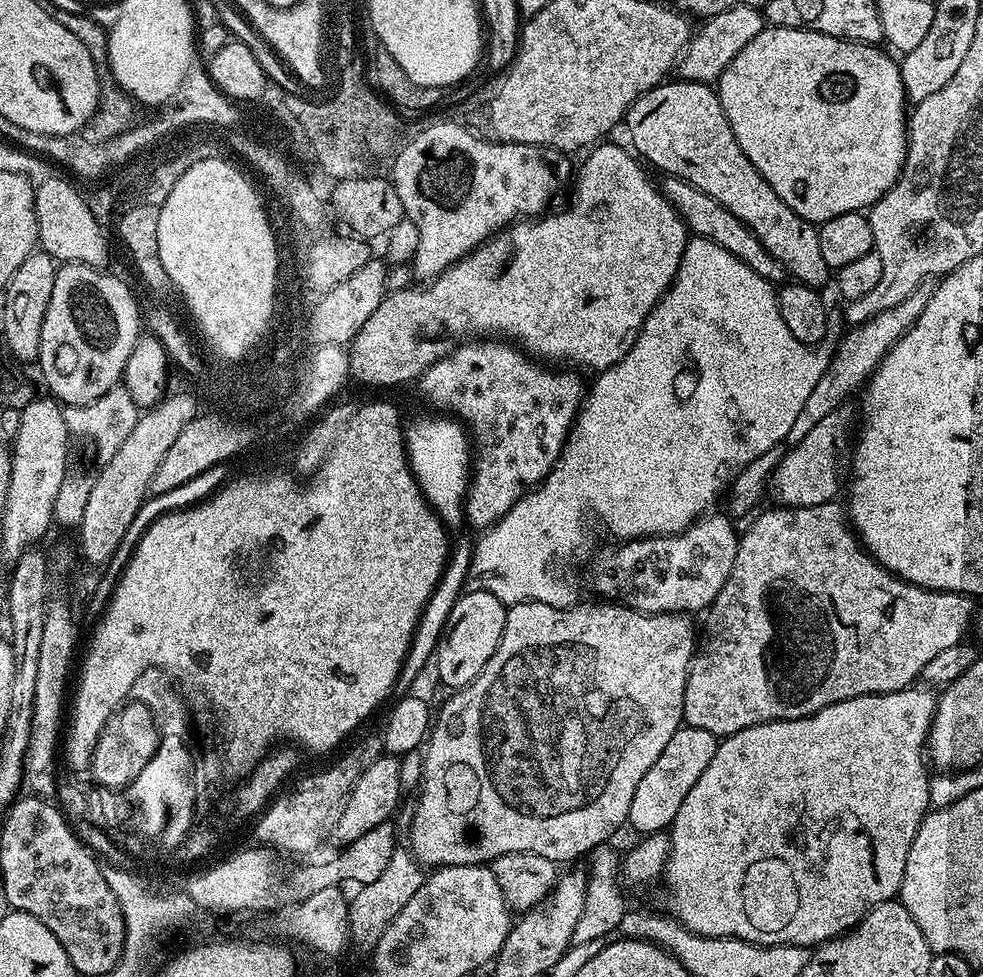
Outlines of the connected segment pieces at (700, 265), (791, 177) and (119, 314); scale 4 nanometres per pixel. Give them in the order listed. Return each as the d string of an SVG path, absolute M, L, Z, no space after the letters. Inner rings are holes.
M692 236L688 241L688 245L684 248L682 254L682 262L678 266L678 274L674 278L674 282L669 286L668 293L665 294L661 300L656 303L652 313L646 318L644 323L644 329L638 334L638 338L634 342L634 346L627 352L622 359L612 368L608 368L605 372L599 373L595 377L596 381L593 382L592 388L590 384L590 391L587 393L586 399L583 401L582 407L579 412L576 413L576 423L572 425L571 432L568 433L568 441L564 443L564 449L560 452L560 457L555 466L550 470L550 474L543 480L542 483L537 484L532 491L527 492L518 502L514 502L514 506L510 506L510 510L506 510L506 514L502 517L498 523L492 525L483 533L484 536L476 544L476 549L472 552L472 565L468 568L468 576L473 580L473 585L479 586L483 591L494 594L494 598L498 598L505 604L505 606L511 606L513 604L521 604L527 600L537 600L543 604L549 604L555 608L567 608L579 601L580 596L580 584L576 581L576 572L572 567L575 566L576 560L584 560L588 556L588 551L592 548L592 532L588 529L588 512L593 512L596 515L596 520L609 532L612 536L617 536L617 541L623 542L625 540L635 540L637 538L643 538L645 536L674 536L684 531L685 528L689 528L692 521L697 519L701 514L707 513L708 508L716 499L721 496L722 493L731 485L735 476L747 466L750 462L754 462L762 454L772 452L775 449L775 444L783 445L790 433L790 426L794 425L797 415L801 413L802 406L806 403L806 398L813 393L814 386L817 385L818 380L822 378L822 374L827 370L828 362L830 359L829 349L824 349L824 346L812 347L802 342L798 342L798 339L794 338L793 334L790 334L790 330L786 328L786 323L782 322L781 311L779 310L779 298L777 296L777 289L766 278L762 278L762 274L758 274L754 270L750 270L750 266L746 266L746 262L742 262L738 258L734 258L734 254L730 254L730 250L726 250L722 246L718 246L714 242L710 242L706 238L701 236Z
M768 26L762 34L758 34L758 38L754 38L754 42L750 42L750 46L742 49L742 54L738 54L738 58L734 58L734 62L730 62L730 66L726 66L726 70L720 75L718 81L720 105L730 122L730 130L734 130L734 138L738 138L738 146L742 146L746 158L750 158L750 162L759 170L762 178L766 178L774 194L778 194L778 198L782 198L782 202L786 202L786 206L790 206L794 214L819 226L838 214L864 212L876 204L878 198L882 198L882 194L886 194L886 190L890 190L890 186L894 186L894 182L900 177L900 171L908 153L908 120L906 108L904 112L906 97L900 66L895 59L892 61L891 58L893 59L880 46L857 44L854 40L843 40L810 32L807 28Z
M61 263L56 270L54 290L50 294L50 306L46 306L46 318L42 322L42 342L38 367L48 383L53 397L61 405L77 405L94 402L107 391L119 385L125 375L128 359L137 340L142 336L142 314L132 297L132 292L108 270L91 268L89 264Z

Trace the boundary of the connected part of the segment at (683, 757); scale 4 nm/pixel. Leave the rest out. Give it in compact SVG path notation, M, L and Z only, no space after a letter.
M682 726L666 742L666 750L658 754L654 766L642 774L642 782L634 790L634 798L630 801L630 814L627 827L633 828L636 834L650 832L662 832L671 829L674 822L674 814L678 814L678 806L686 799L686 794L694 787L694 782L702 778L702 770L710 766L710 758L714 758L714 750L718 738L710 734L710 730L698 730Z

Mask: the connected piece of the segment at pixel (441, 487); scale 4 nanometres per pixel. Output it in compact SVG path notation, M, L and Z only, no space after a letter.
M432 414L424 416L421 420L410 423L404 429L404 448L408 452L408 464L412 468L414 478L431 506L437 518L449 530L465 527L466 524L466 497L468 494L468 481L474 467L474 452L470 447L470 436L459 420L447 414Z

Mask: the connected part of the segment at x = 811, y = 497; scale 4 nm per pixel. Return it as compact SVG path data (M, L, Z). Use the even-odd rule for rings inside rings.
M848 406L838 407L826 415L802 442L789 447L788 453L777 459L770 477L770 496L776 499L773 501L785 508L805 508L835 501L846 480L846 457L853 436L852 412Z

